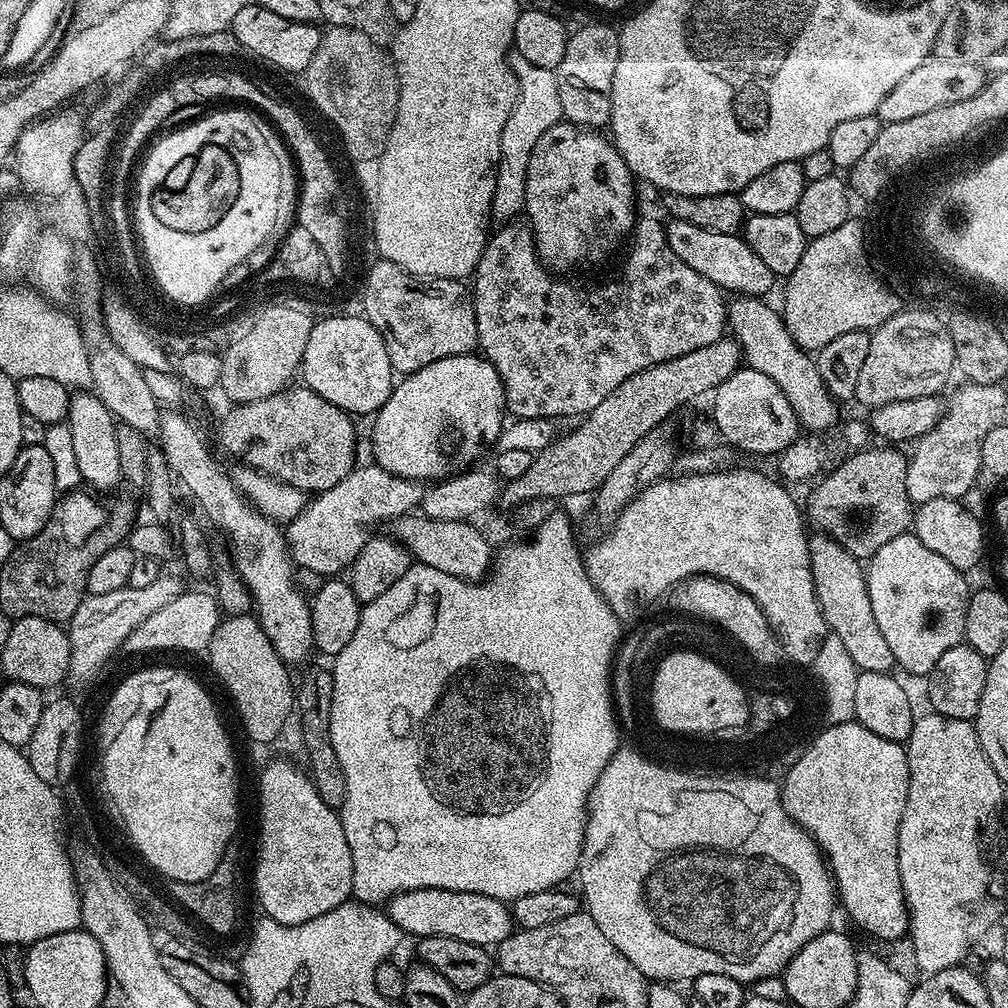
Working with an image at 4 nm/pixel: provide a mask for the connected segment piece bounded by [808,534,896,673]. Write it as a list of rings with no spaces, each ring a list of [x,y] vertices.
[[[827,534],[809,535],[808,553],[814,590],[827,631],[837,636],[842,646],[846,646],[860,672],[891,673],[896,659],[894,654],[890,654],[890,646],[886,646],[886,638],[882,638],[882,630],[878,630],[874,610],[870,610],[865,565]]]

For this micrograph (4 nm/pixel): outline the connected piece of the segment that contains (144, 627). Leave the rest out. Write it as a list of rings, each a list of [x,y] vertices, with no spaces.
[[[185,590],[178,598],[174,598],[174,602],[162,606],[162,610],[154,610],[150,618],[142,621],[132,631],[130,638],[126,638],[124,648],[132,652],[160,652],[163,648],[173,648],[176,652],[203,653],[221,619],[220,605],[211,591]]]

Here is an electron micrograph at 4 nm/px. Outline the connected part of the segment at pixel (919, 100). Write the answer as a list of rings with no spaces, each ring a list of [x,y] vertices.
[[[932,56],[890,90],[890,94],[879,103],[876,114],[883,123],[902,122],[913,116],[925,114],[928,110],[970,100],[987,81],[987,73],[979,63],[950,62],[948,59]]]

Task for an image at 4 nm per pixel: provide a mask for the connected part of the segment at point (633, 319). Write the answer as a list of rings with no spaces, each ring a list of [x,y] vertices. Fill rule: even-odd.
[[[641,215],[630,233],[632,245],[620,277],[584,293],[580,293],[578,285],[564,280],[568,278],[553,274],[541,263],[527,223],[504,222],[497,228],[500,229],[489,235],[488,245],[482,250],[470,291],[478,326],[476,343],[484,359],[498,370],[507,411],[517,420],[590,413],[614,386],[622,386],[630,374],[702,350],[702,346],[710,346],[710,342],[725,335],[728,323],[725,293],[710,278],[702,278],[698,270],[690,270],[670,250],[663,219]]]

